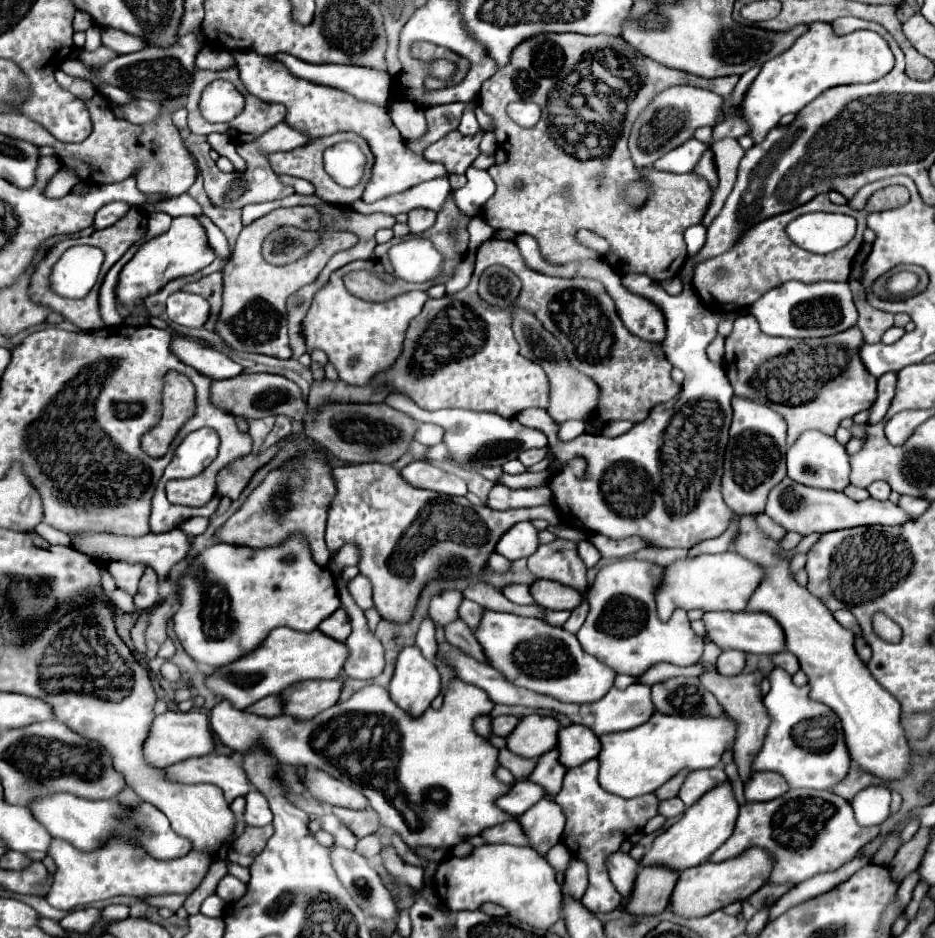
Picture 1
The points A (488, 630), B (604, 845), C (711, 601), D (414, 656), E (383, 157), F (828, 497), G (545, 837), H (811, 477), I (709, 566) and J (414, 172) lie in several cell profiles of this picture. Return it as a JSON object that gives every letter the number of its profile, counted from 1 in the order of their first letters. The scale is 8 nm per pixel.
{"A":1,"B":2,"C":3,"D":4,"E":5,"F":6,"G":7,"H":8,"I":3,"J":5}

